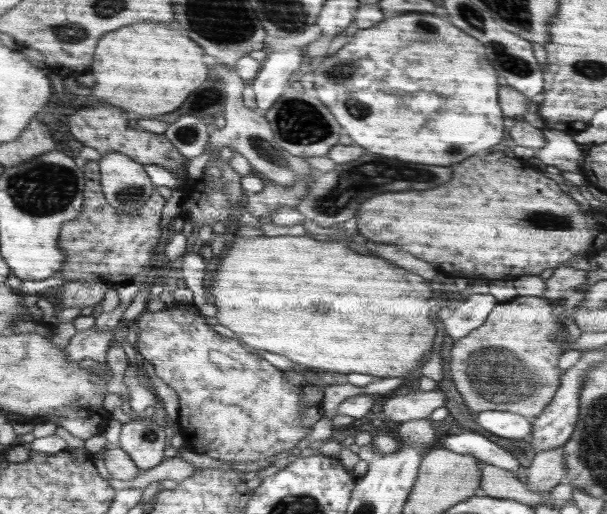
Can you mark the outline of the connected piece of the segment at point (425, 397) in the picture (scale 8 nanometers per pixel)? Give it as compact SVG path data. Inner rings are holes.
M441 387L427 392L414 389L408 395L390 398L382 412L390 421L402 423L430 417L433 410L444 405L447 405L447 397Z

